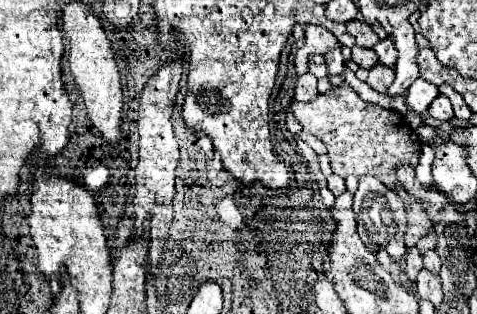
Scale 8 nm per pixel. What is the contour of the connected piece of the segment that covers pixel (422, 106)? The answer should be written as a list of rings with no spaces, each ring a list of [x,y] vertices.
[[[418,77],[408,87],[404,99],[406,99],[406,105],[424,119],[424,117],[428,117],[428,105],[430,105],[430,101],[434,101],[436,97],[438,97],[438,87],[432,85],[432,83],[428,83],[426,79]]]

